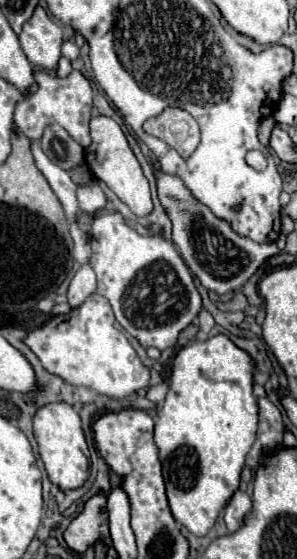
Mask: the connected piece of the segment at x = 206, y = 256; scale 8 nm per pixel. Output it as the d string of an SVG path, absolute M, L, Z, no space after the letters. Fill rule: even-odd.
M155 172L155 176L157 176L159 200L169 212L169 218L173 220L173 242L179 248L191 272L197 274L197 278L207 290L217 294L239 290L267 258L279 254L273 242L257 244L245 236L235 234L227 222L213 216L213 212L207 206L199 204L191 196L191 192L185 188L179 176L169 176L165 172Z

